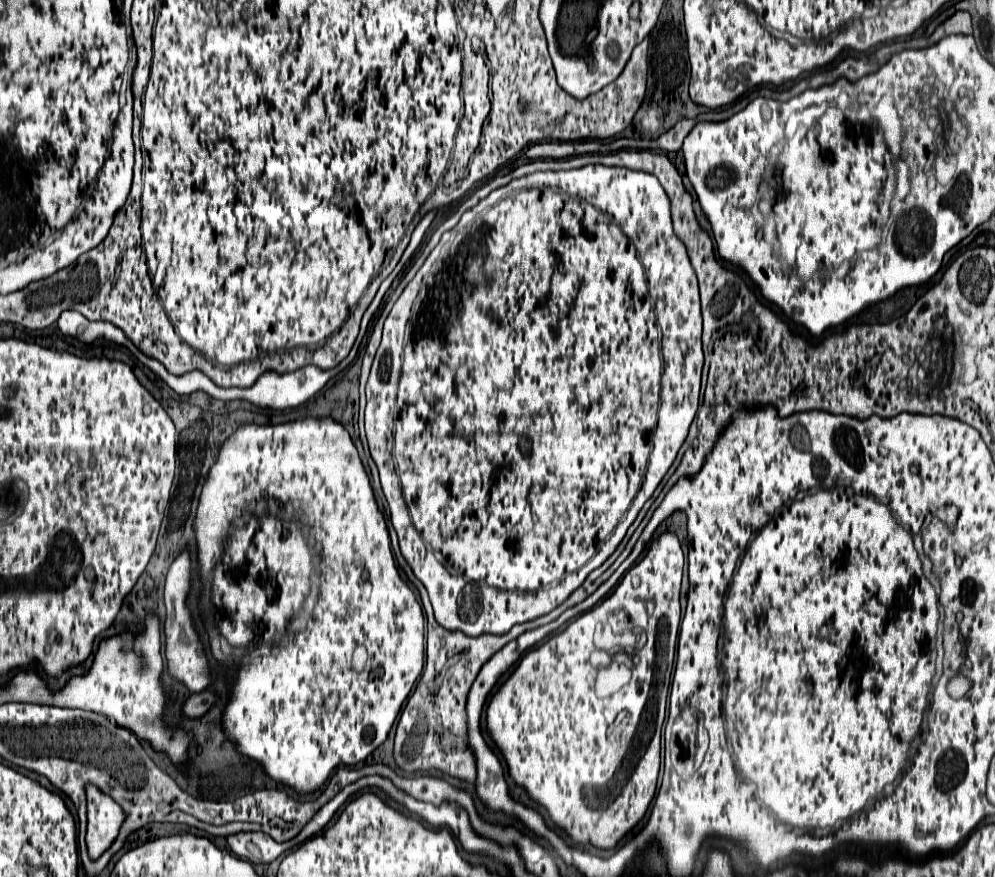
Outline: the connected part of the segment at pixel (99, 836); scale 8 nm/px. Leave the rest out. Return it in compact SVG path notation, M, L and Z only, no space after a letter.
M94 783L86 787L86 847L88 857L96 861L104 851L110 849L118 831L126 819L122 807Z

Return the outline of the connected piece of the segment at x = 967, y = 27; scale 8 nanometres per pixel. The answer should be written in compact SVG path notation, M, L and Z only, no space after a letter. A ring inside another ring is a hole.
M958 11L946 23L940 25L940 31L944 31L944 35L958 35L958 33L960 35L970 35L972 33L970 15L966 11Z

